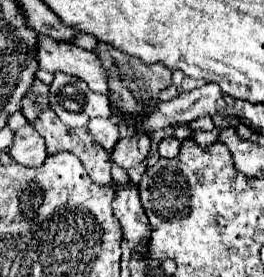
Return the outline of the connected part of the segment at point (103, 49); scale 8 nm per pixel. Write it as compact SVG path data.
M99 43L97 51L95 51L103 63L103 67L109 73L109 89L111 89L111 103L113 109L123 113L123 115L147 115L151 113L151 109L157 103L157 93L165 87L169 87L171 83L171 71L165 69L165 65L153 63L147 65L143 61L139 61L137 57L129 57L127 53L121 53L119 49L115 49L109 43Z

